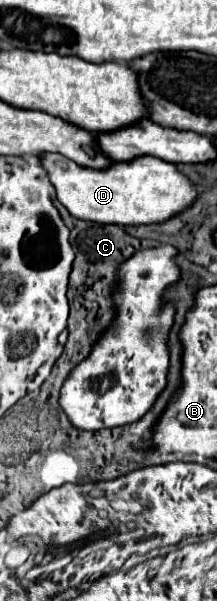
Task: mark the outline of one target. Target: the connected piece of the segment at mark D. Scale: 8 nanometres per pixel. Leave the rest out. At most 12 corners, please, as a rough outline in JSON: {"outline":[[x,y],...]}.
{"outline":[[60,155],[42,167],[72,217],[164,223],[194,205],[196,185],[156,157],[106,171]]}

